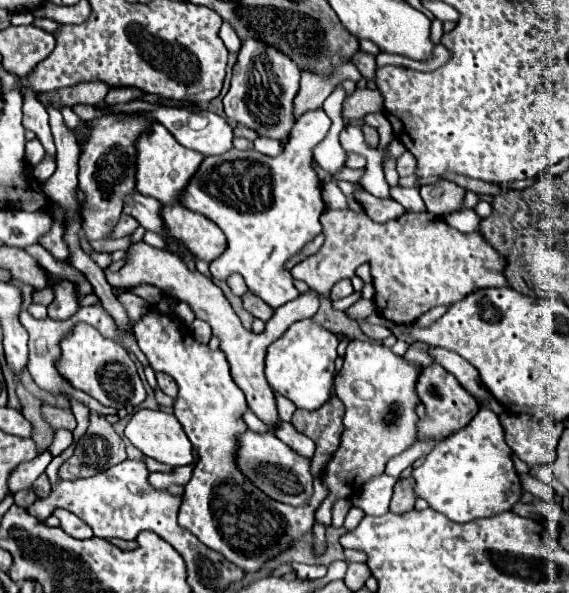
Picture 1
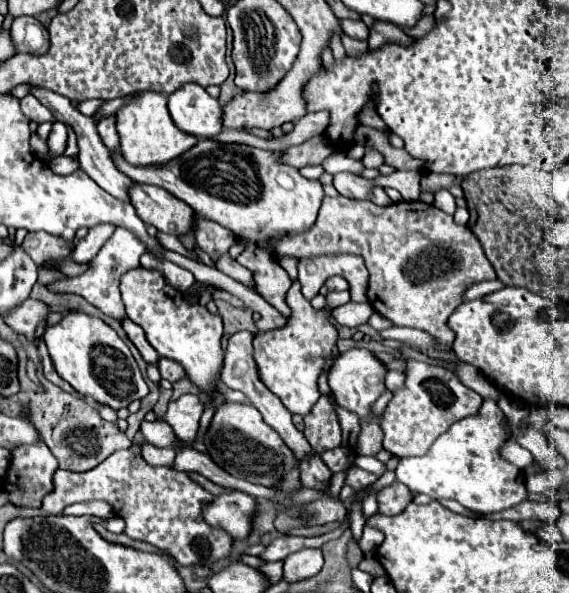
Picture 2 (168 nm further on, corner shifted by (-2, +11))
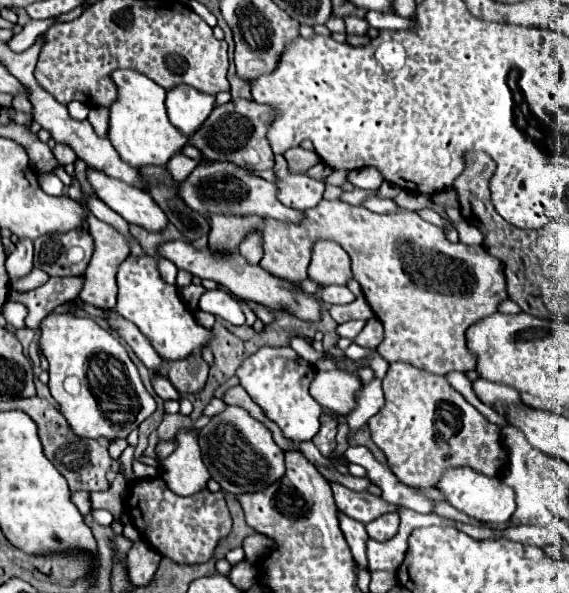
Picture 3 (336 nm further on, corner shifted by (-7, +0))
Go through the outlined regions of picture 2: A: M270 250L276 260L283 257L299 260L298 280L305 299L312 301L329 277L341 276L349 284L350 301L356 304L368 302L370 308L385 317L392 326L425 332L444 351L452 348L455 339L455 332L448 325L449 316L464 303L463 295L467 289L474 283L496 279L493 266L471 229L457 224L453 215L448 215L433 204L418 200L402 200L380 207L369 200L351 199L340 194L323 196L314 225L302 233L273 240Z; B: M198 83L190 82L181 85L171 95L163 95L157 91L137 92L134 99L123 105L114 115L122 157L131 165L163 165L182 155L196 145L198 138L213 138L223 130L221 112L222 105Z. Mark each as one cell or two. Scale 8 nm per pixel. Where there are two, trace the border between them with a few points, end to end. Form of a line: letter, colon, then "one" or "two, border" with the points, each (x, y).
A: two, border (299, 260), (305, 256), (324, 253), (358, 254), (367, 270), (365, 296), (368, 301)
B: two, border (168, 96), (167, 109), (172, 121), (182, 130), (198, 137)

